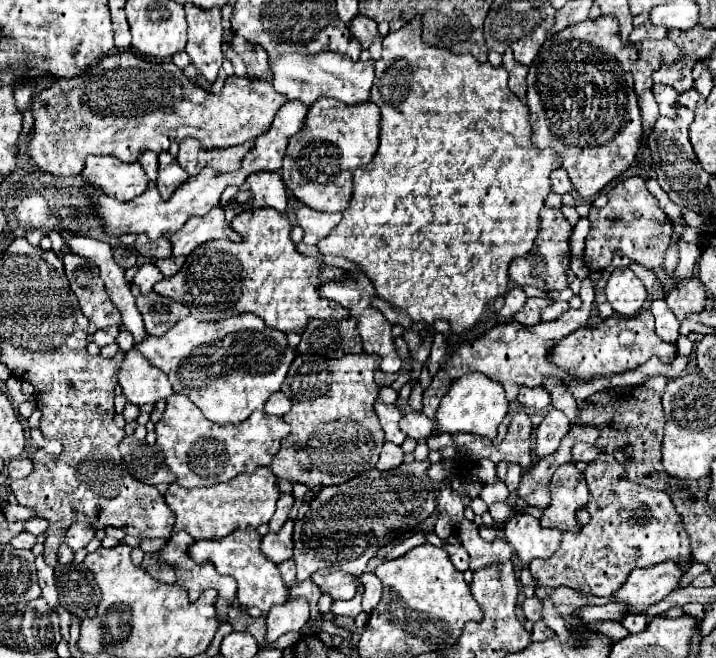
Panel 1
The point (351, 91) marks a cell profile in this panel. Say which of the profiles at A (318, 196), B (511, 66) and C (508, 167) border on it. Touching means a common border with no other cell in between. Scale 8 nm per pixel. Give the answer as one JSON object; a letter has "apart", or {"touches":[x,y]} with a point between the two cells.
{"A":{"touches":[338,100]},"B":"apart","C":{"touches":[373,79]}}

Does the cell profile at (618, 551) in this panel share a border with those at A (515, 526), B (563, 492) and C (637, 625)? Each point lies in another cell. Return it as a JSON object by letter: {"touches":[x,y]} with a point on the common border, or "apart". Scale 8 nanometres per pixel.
{"A":{"touches":[552,554]},"B":{"touches":[587,488]},"C":"apart"}

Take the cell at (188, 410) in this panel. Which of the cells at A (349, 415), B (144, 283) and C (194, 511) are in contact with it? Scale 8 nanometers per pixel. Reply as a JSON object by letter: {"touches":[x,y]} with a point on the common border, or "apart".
{"A":{"touches":[282,438]},"B":"apart","C":{"touches":[220,482]}}

